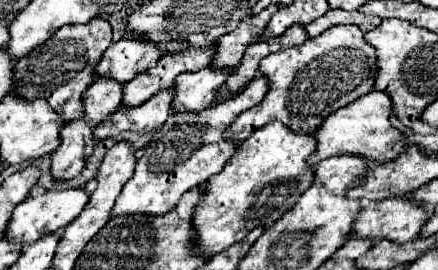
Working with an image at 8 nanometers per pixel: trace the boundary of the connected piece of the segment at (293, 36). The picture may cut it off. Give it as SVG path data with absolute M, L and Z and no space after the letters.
M296 23L296 25L288 27L288 29L286 29L280 37L276 37L274 41L280 43L280 49L284 49L284 47L292 47L292 45L302 45L306 39L308 39L308 33L306 33L304 25Z

